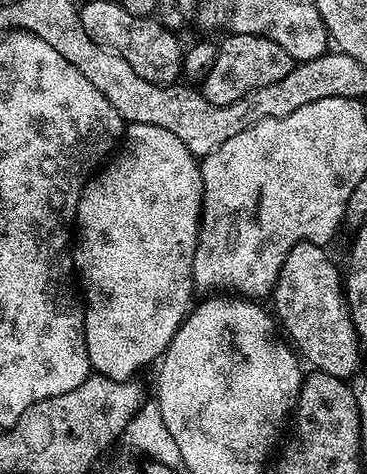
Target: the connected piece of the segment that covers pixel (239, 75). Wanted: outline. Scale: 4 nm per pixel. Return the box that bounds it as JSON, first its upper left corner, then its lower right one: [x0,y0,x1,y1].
[200,34,296,106]

